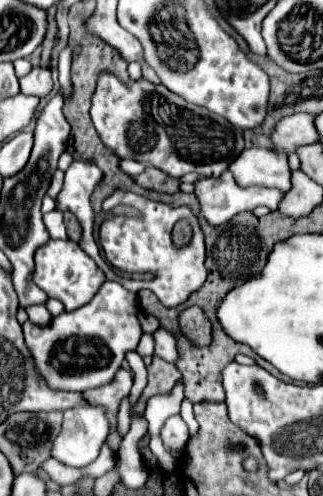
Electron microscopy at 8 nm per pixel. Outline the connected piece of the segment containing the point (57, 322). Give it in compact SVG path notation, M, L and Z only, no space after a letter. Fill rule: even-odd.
M106 280L96 296L78 310L54 316L48 326L24 322L26 346L34 358L38 374L52 390L84 392L114 380L126 350L136 350L142 328L136 318L138 296L118 282Z

